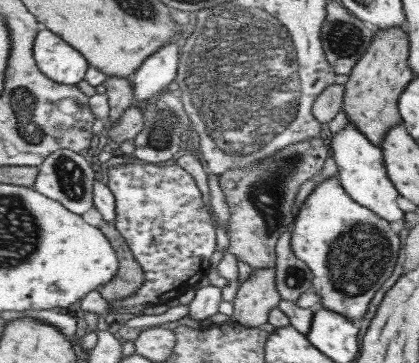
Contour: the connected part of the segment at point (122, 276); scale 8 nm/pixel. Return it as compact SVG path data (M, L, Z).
M102 220L99 227L104 231L109 241L112 242L113 249L116 250L120 259L120 269L117 270L117 276L101 286L98 291L108 301L121 301L128 299L129 296L137 294L145 282L145 269L137 261L131 247L125 240L124 235L117 230L116 225L109 224L107 220Z

